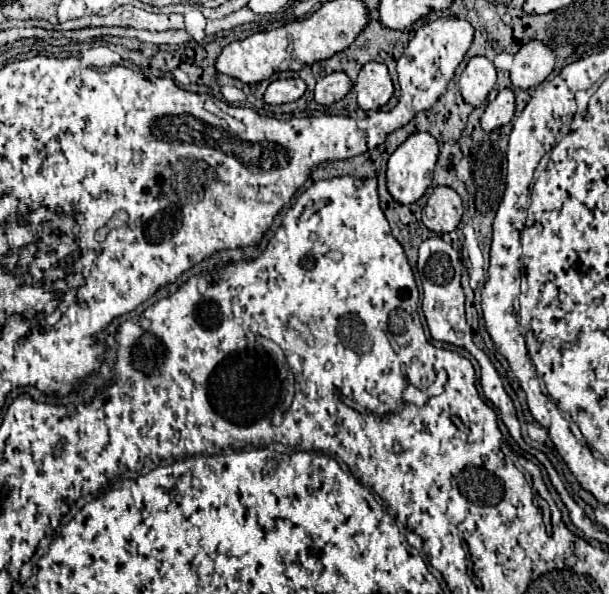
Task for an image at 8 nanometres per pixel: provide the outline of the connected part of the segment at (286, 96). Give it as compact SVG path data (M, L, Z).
M287 78L287 80L275 80L265 90L263 100L267 104L287 104L299 100L307 90L307 84L301 78Z

